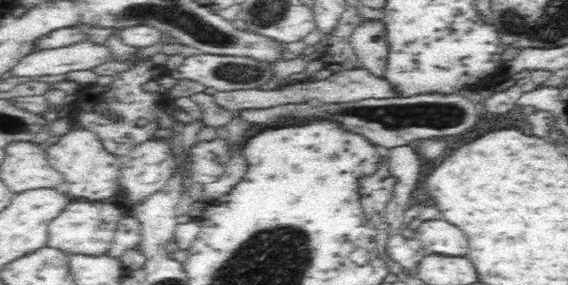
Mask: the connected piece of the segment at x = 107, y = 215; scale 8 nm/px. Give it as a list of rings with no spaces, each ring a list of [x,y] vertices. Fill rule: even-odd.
[[[72,200],[47,225],[46,246],[65,253],[67,256],[102,256],[108,255],[115,230],[125,213],[111,203],[89,203]]]

